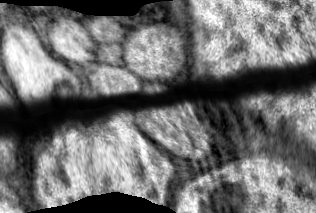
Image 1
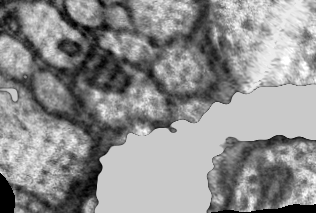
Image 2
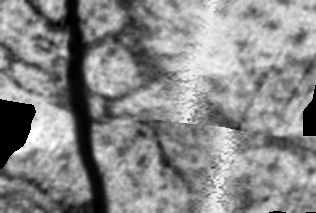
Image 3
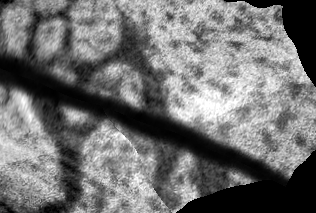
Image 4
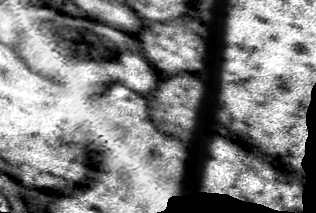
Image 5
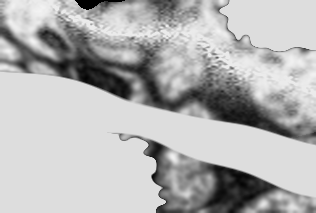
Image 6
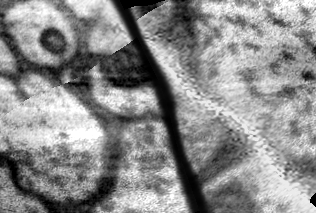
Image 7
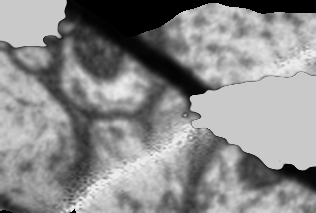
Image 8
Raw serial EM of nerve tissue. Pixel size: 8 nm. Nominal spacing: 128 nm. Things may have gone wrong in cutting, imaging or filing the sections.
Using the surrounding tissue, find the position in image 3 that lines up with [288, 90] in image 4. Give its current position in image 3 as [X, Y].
[301, 60]

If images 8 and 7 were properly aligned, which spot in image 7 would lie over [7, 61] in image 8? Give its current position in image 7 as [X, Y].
[10, 89]

